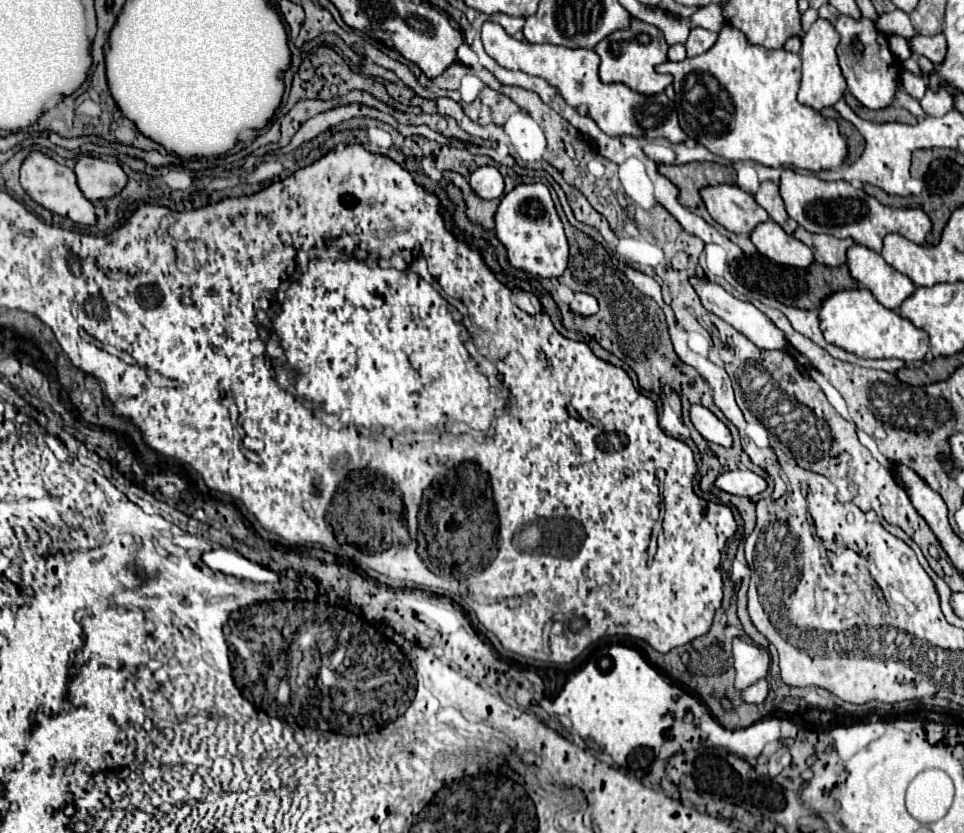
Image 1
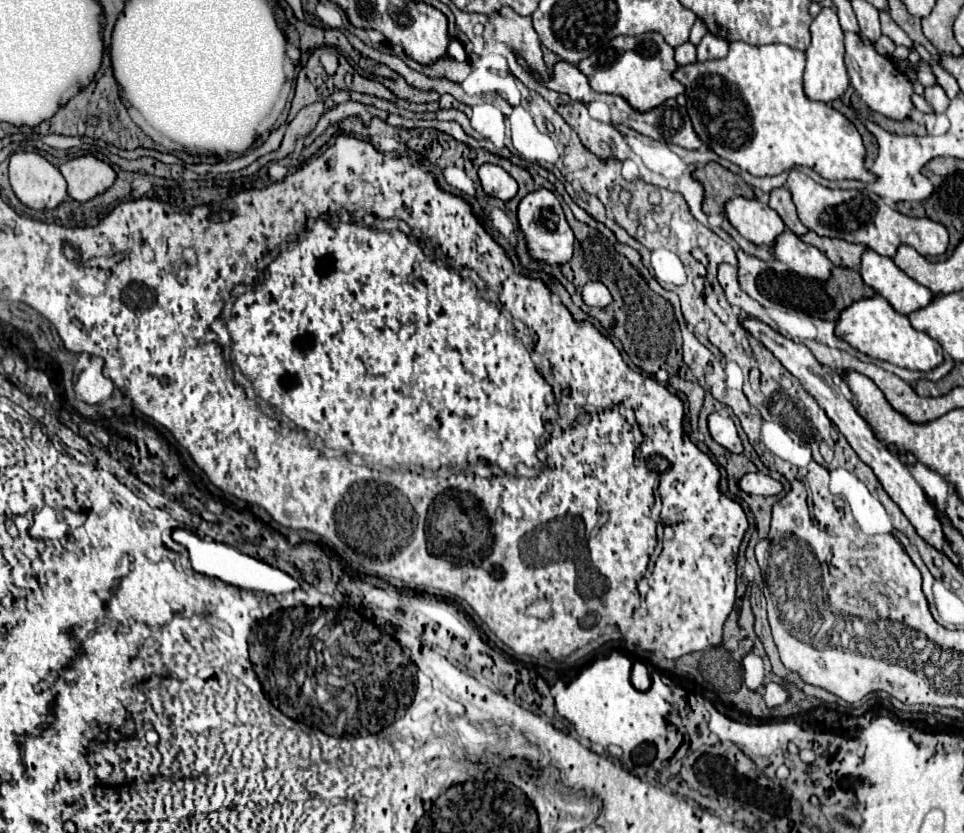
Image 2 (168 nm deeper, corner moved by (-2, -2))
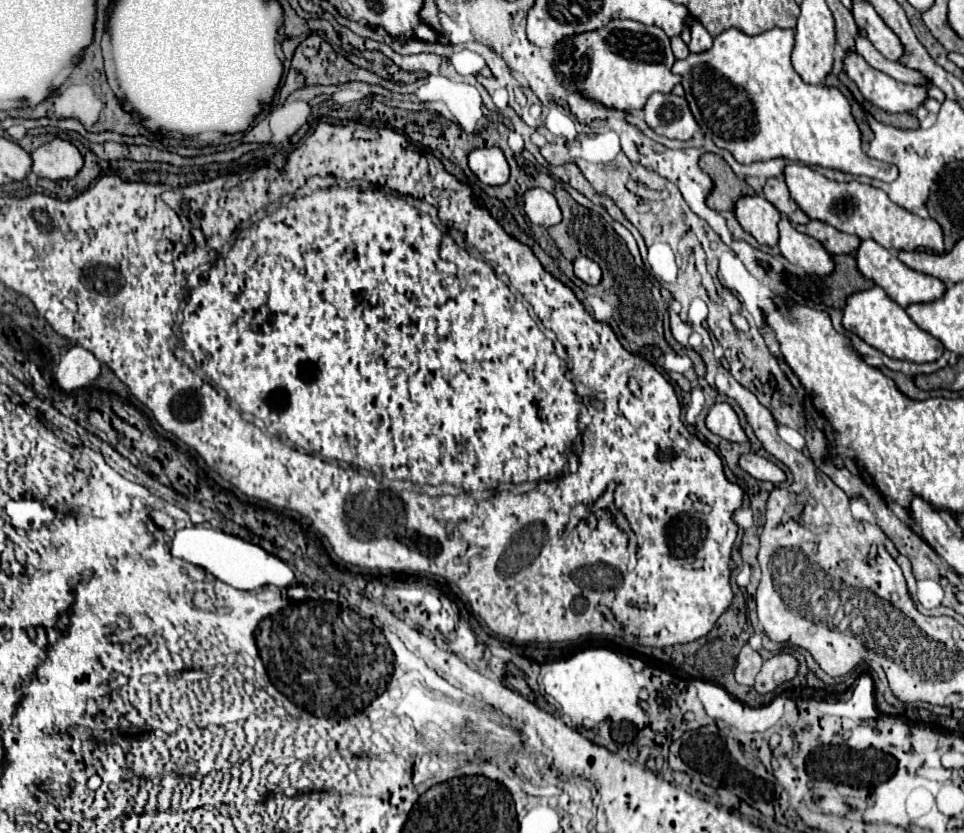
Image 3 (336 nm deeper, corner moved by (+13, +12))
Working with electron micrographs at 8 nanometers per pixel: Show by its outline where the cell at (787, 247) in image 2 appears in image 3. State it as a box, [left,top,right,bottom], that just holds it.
[778,216,834,276]

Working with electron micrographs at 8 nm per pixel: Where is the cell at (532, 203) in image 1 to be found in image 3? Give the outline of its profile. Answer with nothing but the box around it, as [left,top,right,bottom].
[524,188,562,226]

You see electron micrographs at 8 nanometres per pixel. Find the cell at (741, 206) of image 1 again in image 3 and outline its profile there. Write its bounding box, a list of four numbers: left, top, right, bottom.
[734,196,780,246]

